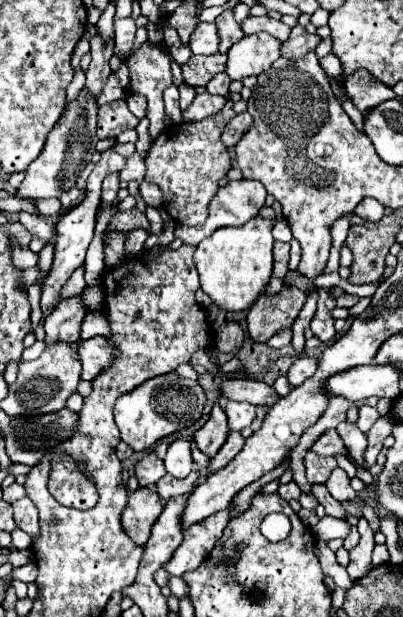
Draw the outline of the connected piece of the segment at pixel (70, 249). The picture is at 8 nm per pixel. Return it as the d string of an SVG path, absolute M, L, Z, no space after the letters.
M107 149L101 153L101 161L95 165L93 173L87 179L87 197L83 203L79 203L77 207L73 207L69 213L59 217L59 223L55 227L57 231L57 239L55 239L55 259L51 265L49 275L43 281L43 291L41 291L41 311L53 311L53 307L59 305L61 301L61 289L63 285L69 281L69 277L73 275L73 271L85 263L85 251L93 239L93 229L95 229L95 215L97 215L97 207L101 203L101 181L105 179L105 175L113 173L113 171L121 171L127 165L127 159L119 153L115 153L113 149Z

